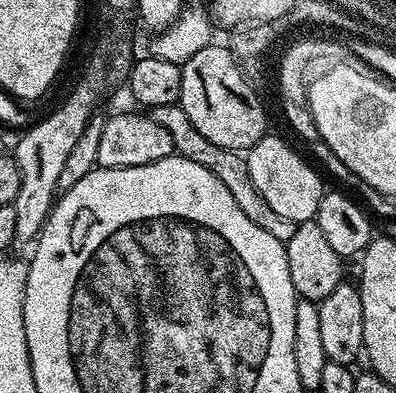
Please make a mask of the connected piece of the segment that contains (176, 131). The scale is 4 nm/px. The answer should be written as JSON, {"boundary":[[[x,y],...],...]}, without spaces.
{"boundary":[[[179,104],[157,107],[150,110],[149,116],[161,127],[165,127],[165,131],[169,131],[175,153],[178,156],[189,159],[193,163],[201,163],[201,167],[213,171],[213,175],[217,175],[217,179],[221,179],[221,183],[225,183],[225,187],[229,187],[229,195],[233,195],[237,207],[241,207],[241,211],[245,211],[245,216],[253,223],[257,223],[257,227],[261,227],[261,231],[269,231],[269,235],[273,235],[273,239],[284,243],[293,239],[296,222],[277,215],[277,211],[273,211],[273,207],[269,207],[269,203],[265,203],[265,199],[261,199],[261,195],[257,195],[257,187],[253,187],[253,179],[249,179],[247,162],[236,150],[217,147],[217,143],[209,143],[209,139],[205,139],[205,135],[201,135],[201,131],[197,131],[197,127],[193,127],[193,123],[189,123],[189,115],[185,115],[185,111]]]}

